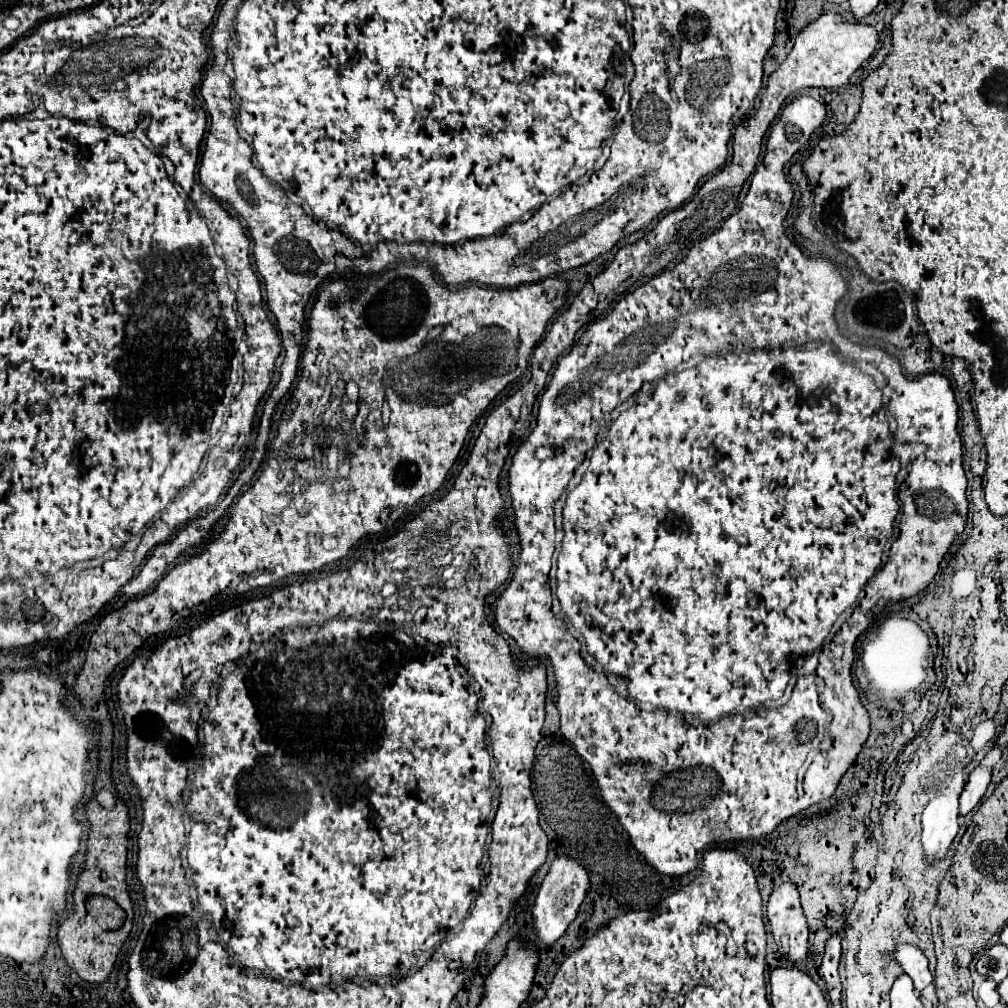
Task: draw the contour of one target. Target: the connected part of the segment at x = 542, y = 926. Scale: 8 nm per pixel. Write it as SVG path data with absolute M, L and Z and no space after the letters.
M567 854L553 860L547 876L541 882L541 888L539 888L539 894L535 900L535 908L533 908L533 926L539 934L541 946L553 944L567 932L569 924L577 918L577 912L579 912L583 900L587 898L589 890L591 890L589 874L583 870L583 866L577 860L573 860Z

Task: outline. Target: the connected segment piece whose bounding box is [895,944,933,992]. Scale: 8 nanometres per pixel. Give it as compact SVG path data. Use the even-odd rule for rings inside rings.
M899 944L895 948L895 960L903 968L903 972L913 980L915 990L921 992L927 984L933 982L933 974L929 972L925 954L913 944Z

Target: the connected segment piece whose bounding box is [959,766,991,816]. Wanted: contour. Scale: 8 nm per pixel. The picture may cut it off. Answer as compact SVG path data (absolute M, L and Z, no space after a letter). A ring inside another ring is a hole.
M977 766L971 774L969 774L969 780L963 788L963 794L961 794L961 816L965 816L967 812L971 812L983 798L983 794L987 792L987 786L991 782L991 768L983 768L983 766Z

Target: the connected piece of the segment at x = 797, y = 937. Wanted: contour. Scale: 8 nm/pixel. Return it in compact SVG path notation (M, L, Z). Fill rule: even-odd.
M783 882L773 888L767 902L767 918L779 952L789 962L799 962L807 956L807 922L799 902L799 890L793 882Z

